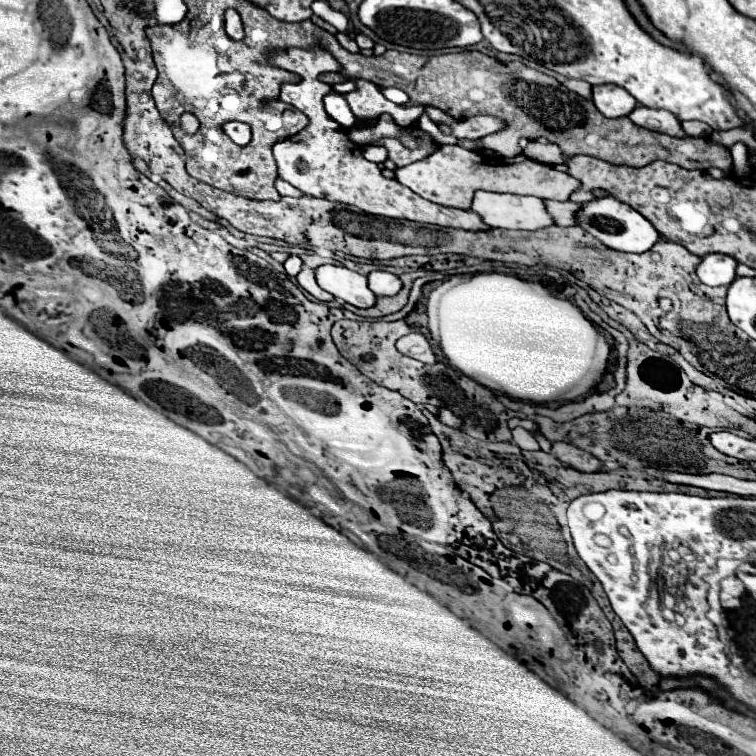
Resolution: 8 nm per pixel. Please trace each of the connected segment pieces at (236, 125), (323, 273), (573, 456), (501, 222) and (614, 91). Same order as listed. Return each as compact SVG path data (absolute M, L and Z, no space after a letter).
M228 121L228 123L224 123L222 131L226 131L230 135L230 139L237 145L244 146L251 141L251 129L245 123Z
M322 265L316 271L318 285L332 293L338 299L344 299L346 303L354 307L372 307L376 297L368 289L366 277L346 269L344 265Z
M552 443L552 451L556 453L556 457L564 463L568 463L570 467L574 467L576 471L588 471L588 473L594 473L600 469L600 463L594 455L582 451L582 449L576 449L568 443Z
M476 191L470 209L478 213L488 227L534 231L552 225L552 219L538 197Z
M600 85L600 87L592 87L592 101L596 105L596 109L604 115L604 117L624 117L630 115L634 111L634 107L638 105L636 99L622 87L618 85Z

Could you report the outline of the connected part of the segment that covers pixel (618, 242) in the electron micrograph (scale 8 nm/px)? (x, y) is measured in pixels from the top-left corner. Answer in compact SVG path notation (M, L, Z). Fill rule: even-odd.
M612 197L608 199L592 199L582 203L580 211L576 213L576 223L590 233L594 239L598 239L604 247L622 251L622 253L644 253L648 251L654 243L658 243L660 233L654 229L654 225L644 219L638 211L634 211L630 205L620 203Z

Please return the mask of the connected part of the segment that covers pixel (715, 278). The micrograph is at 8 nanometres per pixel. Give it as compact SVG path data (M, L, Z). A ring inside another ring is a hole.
M708 253L700 259L696 275L706 285L730 285L736 277L736 259L722 253Z

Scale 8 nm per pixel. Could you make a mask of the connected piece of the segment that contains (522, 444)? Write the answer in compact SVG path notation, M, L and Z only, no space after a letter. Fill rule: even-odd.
M520 427L514 429L514 431L512 431L512 437L514 437L516 445L518 445L520 449L524 449L524 451L538 451L538 449L540 449L536 437L534 437L530 431L526 431L526 429L520 429Z

